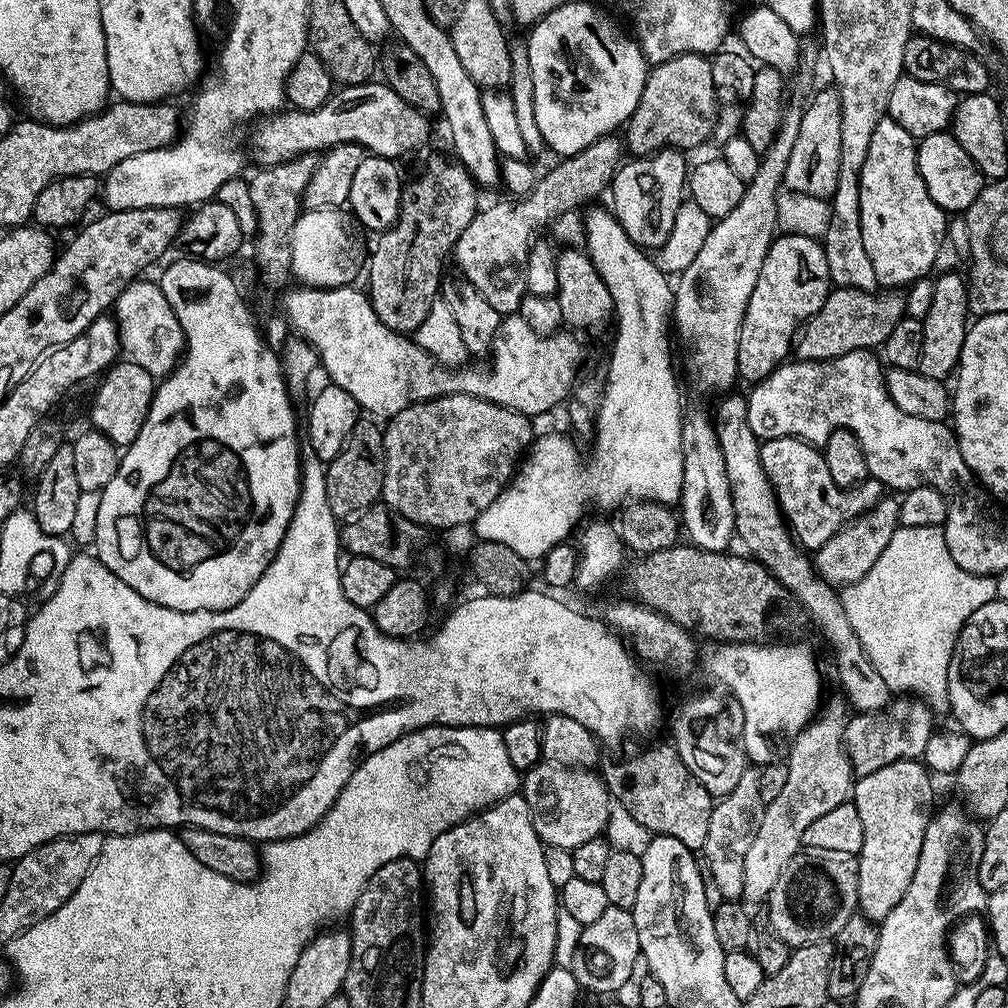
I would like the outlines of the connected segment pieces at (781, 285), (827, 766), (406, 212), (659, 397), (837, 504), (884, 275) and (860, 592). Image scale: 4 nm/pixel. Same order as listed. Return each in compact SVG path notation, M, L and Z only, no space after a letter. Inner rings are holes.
M777 235L766 254L766 262L762 262L758 286L754 286L754 294L750 294L750 302L742 318L736 359L736 370L741 381L764 380L785 359L784 353L787 350L789 353L793 347L794 334L799 333L804 321L822 306L826 295L824 284L823 243L810 237Z
M843 699L840 700L832 700L829 704L827 701L822 714L800 731L788 750L786 786L779 792L778 798L774 798L774 802L763 809L758 834L746 852L742 875L742 896L745 901L767 901L768 895L774 890L774 882L778 882L778 874L786 870L786 862L790 862L790 858L801 851L806 826L851 797L854 773L848 760L848 751L844 749L844 726L850 708Z
M432 160L424 168L424 173L421 174L417 180L412 180L403 185L400 193L400 213L396 219L395 227L389 228L387 232L379 233L378 239L380 240L376 244L376 249L371 249L370 259L366 264L366 276L368 272L368 288L366 287L366 295L369 300L372 301L374 306L374 314L380 319L384 325L390 330L395 332L403 332L405 334L415 333L418 326L422 326L422 322L428 320L428 311L437 303L438 293L442 283L442 275L440 271L444 268L444 255L451 253L455 249L458 238L462 234L462 230L466 230L466 226L470 226L472 219L476 217L478 211L478 205L476 205L476 191L478 191L478 185L475 180L472 179L471 174L464 168L463 164L459 162L453 162L448 160Z
M607 207L591 208L583 217L584 244L602 282L606 282L606 290L610 290L614 324L616 320L616 337L612 340L612 353L608 356L604 397L596 415L596 435L590 444L592 453L588 460L583 460L576 449L575 439L567 440L567 435L558 433L537 435L509 480L508 487L500 491L498 498L494 498L494 502L490 502L490 506L486 506L474 522L480 540L502 542L502 546L510 546L514 554L522 554L522 558L529 562L539 561L547 552L554 550L554 546L565 543L568 535L572 531L573 535L585 519L583 516L587 508L620 510L637 500L676 506L684 486L682 430L686 408L680 405L680 384L676 381L672 344L668 341L668 326L670 330L674 320L673 285L656 265L655 259L628 237Z
M795 436L766 440L760 445L762 466L776 491L776 501L796 543L805 550L818 550L844 523L855 521L856 517L875 508L885 495L886 489L878 480L867 479L854 488L842 489L830 476L819 447L806 443Z
M885 118L874 126L874 138L870 138L870 150L866 150L866 162L862 162L860 171L860 225L862 226L862 246L866 246L866 254L874 265L877 285L896 290L916 280L923 280L929 275L932 263L940 252L940 243L944 240L945 209L940 208L934 198L930 198L930 190L926 190L926 182L922 182L922 174L916 161L917 137L911 136L904 127L891 118Z
M900 526L893 531L890 542L879 549L878 562L874 562L858 582L843 589L840 601L846 610L846 618L850 618L850 626L854 626L854 634L858 634L858 642L862 642L862 650L866 650L866 658L870 658L874 670L882 674L889 693L911 694L923 700L937 717L947 717L950 712L948 671L956 639L970 614L974 614L978 606L986 606L986 602L995 599L996 577L962 570L962 566L950 558L943 527Z

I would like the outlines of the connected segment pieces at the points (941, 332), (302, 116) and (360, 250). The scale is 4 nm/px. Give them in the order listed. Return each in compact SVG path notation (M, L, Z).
M944 272L934 279L934 299L930 301L930 314L924 316L922 354L919 371L926 378L947 381L957 371L964 339L968 333L968 285L965 277L956 272Z
M369 82L350 84L333 91L332 97L318 110L302 112L299 110L281 110L255 121L252 132L252 152L256 155L257 165L267 166L286 162L295 156L320 154L335 144L360 144L371 155L400 158L403 152L416 148L428 136L428 120L421 109L408 104L387 83Z
M309 208L301 211L292 230L292 270L301 285L306 288L343 288L351 285L356 275L361 275L366 264L364 236L361 225L351 211L344 208Z

